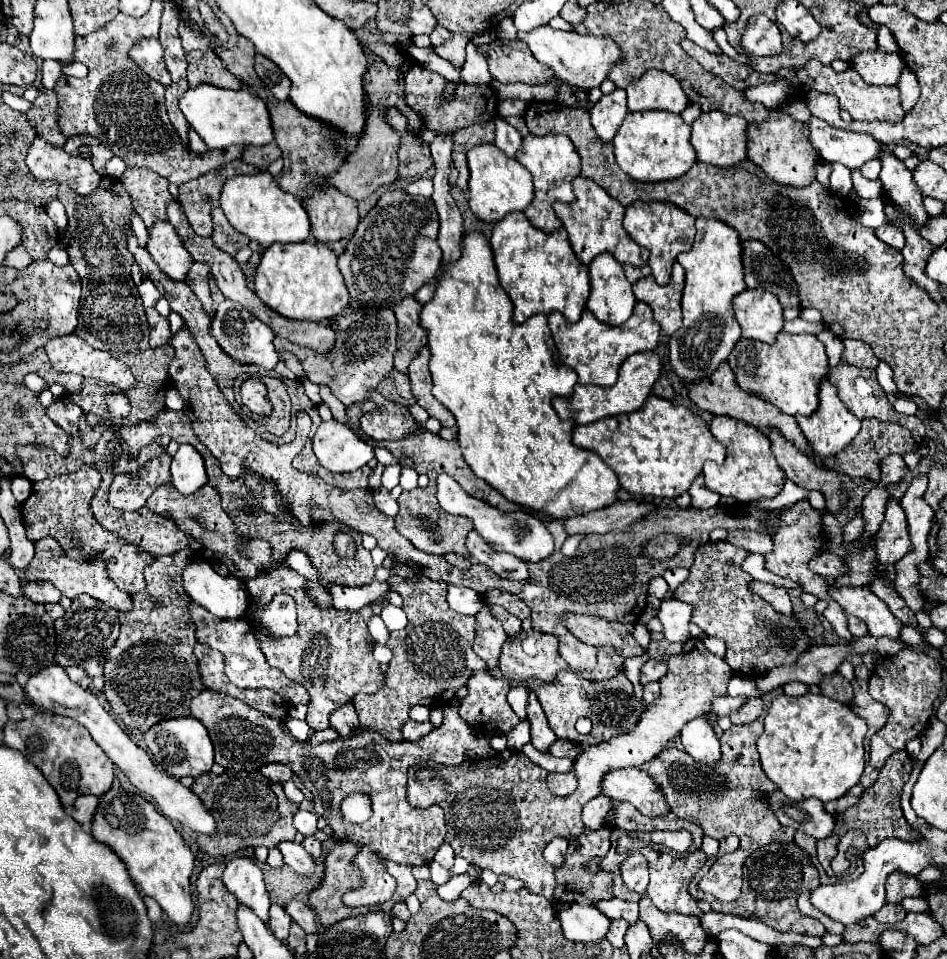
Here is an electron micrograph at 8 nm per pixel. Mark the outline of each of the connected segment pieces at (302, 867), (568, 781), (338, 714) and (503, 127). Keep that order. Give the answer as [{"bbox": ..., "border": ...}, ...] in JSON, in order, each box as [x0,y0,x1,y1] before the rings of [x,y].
[{"bbox":[279,841,317,877],"border":[[[283,841],[283,843],[279,843],[279,849],[281,849],[281,853],[283,853],[285,865],[293,867],[293,869],[295,869],[299,875],[303,875],[303,877],[313,877],[317,863],[315,863],[315,859],[305,851],[303,845],[297,845],[297,843],[293,843],[293,841]]]},{"bbox":[547,771,577,795],"border":[[[567,771],[567,773],[549,773],[547,775],[547,785],[551,789],[551,793],[555,795],[569,795],[577,789],[577,773],[575,771]]]},{"bbox":[331,701,359,737],"border":[[[351,701],[347,705],[343,703],[337,711],[333,711],[331,727],[337,729],[341,737],[349,737],[359,727],[359,719],[357,719],[357,713],[355,713],[355,707],[351,705]]]},{"bbox":[495,117,523,157],"border":[[[495,117],[495,145],[507,155],[507,157],[515,157],[515,153],[519,151],[523,137],[519,135],[519,131],[515,127],[511,127],[503,117]]]}]

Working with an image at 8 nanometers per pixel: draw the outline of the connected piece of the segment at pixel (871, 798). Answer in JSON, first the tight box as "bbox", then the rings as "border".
{"bbox":[825,749,915,849],"border":[[[901,749],[897,753],[893,753],[887,761],[885,761],[885,767],[881,769],[877,781],[865,791],[865,795],[859,799],[859,803],[843,813],[839,813],[835,819],[837,819],[837,825],[833,829],[833,833],[825,839],[825,843],[833,841],[835,847],[829,847],[829,849],[837,849],[837,841],[841,835],[845,835],[849,829],[861,829],[865,835],[867,835],[867,841],[869,841],[869,847],[875,847],[879,841],[883,841],[885,837],[901,837],[901,839],[911,839],[915,833],[913,829],[907,825],[905,817],[903,817],[903,811],[899,807],[899,801],[901,801],[901,787],[909,781],[909,775],[913,771],[913,757]]]}

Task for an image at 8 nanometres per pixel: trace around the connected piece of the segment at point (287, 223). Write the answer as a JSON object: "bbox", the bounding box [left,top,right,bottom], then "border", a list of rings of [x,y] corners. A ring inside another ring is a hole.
{"bbox":[221,171,311,249],"border":[[[261,171],[257,175],[237,175],[229,179],[221,189],[221,209],[235,231],[259,241],[263,249],[267,249],[275,241],[307,241],[311,233],[309,219],[301,201],[291,193],[283,193],[267,171]]]}

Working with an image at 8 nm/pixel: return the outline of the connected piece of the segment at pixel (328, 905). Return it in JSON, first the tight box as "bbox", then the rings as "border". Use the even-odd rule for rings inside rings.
{"bbox":[309,841,373,927],"border":[[[351,841],[337,843],[335,849],[325,859],[323,885],[309,895],[311,909],[317,913],[319,923],[323,927],[329,927],[345,917],[355,917],[355,915],[363,915],[365,911],[373,911],[373,909],[349,909],[341,901],[341,895],[349,891],[357,881],[357,875],[351,867],[351,859],[359,849],[361,849],[359,843],[351,843]]]}

